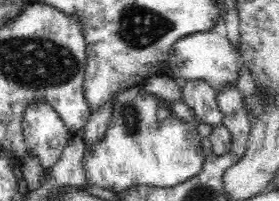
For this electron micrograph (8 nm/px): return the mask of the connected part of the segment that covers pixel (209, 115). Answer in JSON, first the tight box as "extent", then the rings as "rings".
{"extent":[181,81,223,127],"rings":[[[204,81],[188,82],[181,93],[181,102],[192,108],[194,116],[200,123],[212,127],[222,125],[223,112],[216,101],[217,91]]]}

